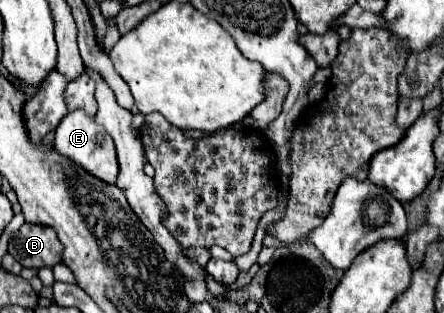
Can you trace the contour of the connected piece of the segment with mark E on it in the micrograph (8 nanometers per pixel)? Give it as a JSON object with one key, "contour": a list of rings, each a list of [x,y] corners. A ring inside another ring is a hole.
{"contour":[[[73,111],[73,113],[65,115],[63,121],[61,121],[61,125],[55,131],[53,145],[55,145],[57,153],[61,153],[63,157],[71,159],[73,163],[77,163],[79,167],[83,167],[93,177],[97,177],[97,179],[101,179],[105,183],[111,183],[111,185],[117,181],[119,165],[117,165],[117,155],[115,155],[115,149],[113,149],[113,139],[87,113]]]}

